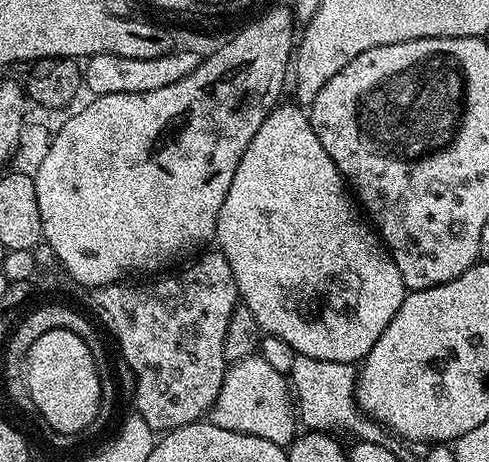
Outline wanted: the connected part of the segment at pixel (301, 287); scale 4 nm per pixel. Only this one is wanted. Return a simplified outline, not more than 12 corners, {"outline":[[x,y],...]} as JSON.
{"outline":[[311,116],[250,139],[215,244],[302,357],[360,363],[406,290]]}

